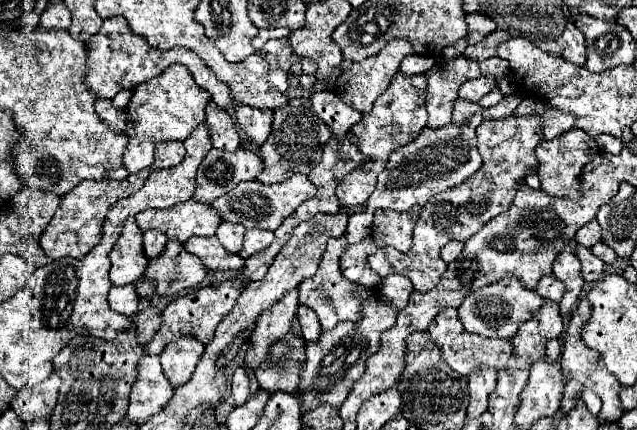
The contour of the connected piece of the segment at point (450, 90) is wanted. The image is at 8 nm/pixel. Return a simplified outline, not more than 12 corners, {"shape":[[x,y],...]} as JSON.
{"shape":[[459,57],[427,73],[427,127],[451,123],[457,89],[481,75]]}

